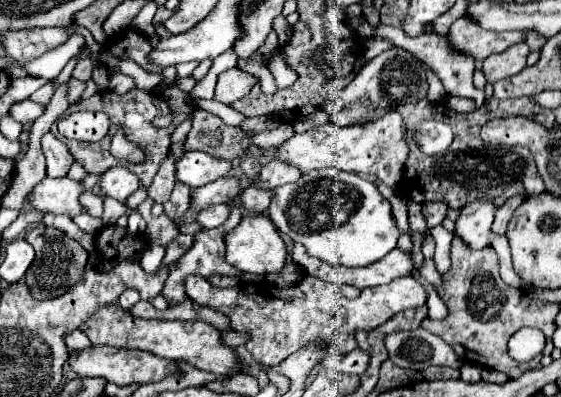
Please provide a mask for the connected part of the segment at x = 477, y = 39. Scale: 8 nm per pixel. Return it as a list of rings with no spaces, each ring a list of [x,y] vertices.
[[[465,16],[451,24],[449,42],[457,50],[475,56],[475,60],[485,60],[493,52],[503,52],[517,42],[525,42],[527,30],[515,32],[491,32],[481,28],[473,18]]]

